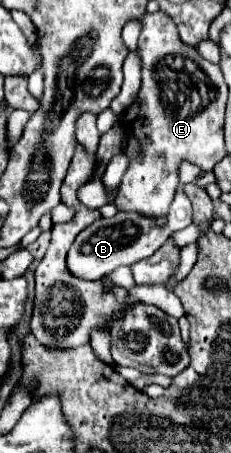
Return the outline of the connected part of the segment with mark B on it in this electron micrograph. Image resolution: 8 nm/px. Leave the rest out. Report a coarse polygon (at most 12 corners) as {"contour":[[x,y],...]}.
{"contour":[[176,191],[166,219],[134,211],[88,225],[68,271],[102,279],[150,257],[188,227],[192,205]]}

